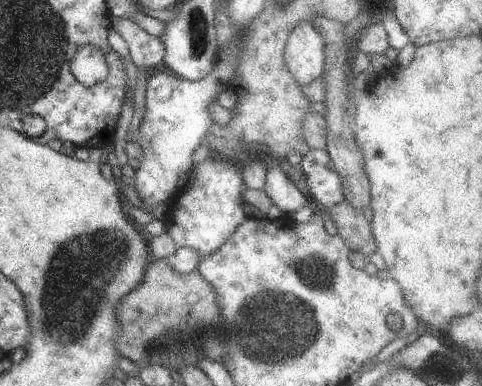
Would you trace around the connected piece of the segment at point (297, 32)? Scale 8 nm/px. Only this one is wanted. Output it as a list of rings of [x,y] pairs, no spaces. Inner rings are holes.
[[[307,21],[292,28],[283,49],[285,64],[293,78],[305,86],[324,72],[324,40]]]

